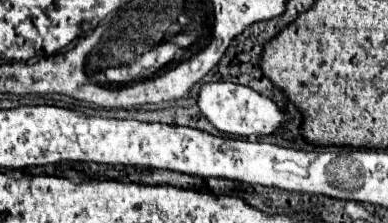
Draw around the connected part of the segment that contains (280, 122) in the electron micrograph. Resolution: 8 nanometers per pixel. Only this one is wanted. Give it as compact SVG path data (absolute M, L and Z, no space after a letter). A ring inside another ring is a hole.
M217 81L217 83L203 83L197 95L199 111L205 115L205 119L217 127L223 133L229 135L271 135L273 131L281 129L289 120L289 116L269 99L253 91L251 87L229 83L229 81ZM267 127L267 133L265 133Z

